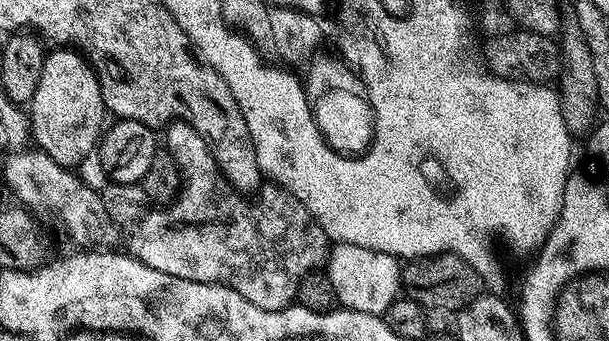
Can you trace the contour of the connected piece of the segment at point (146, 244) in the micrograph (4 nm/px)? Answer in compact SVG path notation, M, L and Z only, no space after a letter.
M169 122L165 133L165 150L183 174L183 188L170 206L152 209L152 214L145 215L132 228L131 239L126 246L131 257L157 272L165 272L181 280L215 282L218 286L233 288L233 292L241 292L241 296L245 296L249 304L257 304L257 308L283 310L292 305L296 301L295 293L300 280L318 271L328 261L329 239L321 224L313 220L309 208L305 208L305 204L301 204L301 200L297 200L297 196L289 193L284 186L263 184L254 196L248 196L232 186L211 155L209 144L188 122Z

